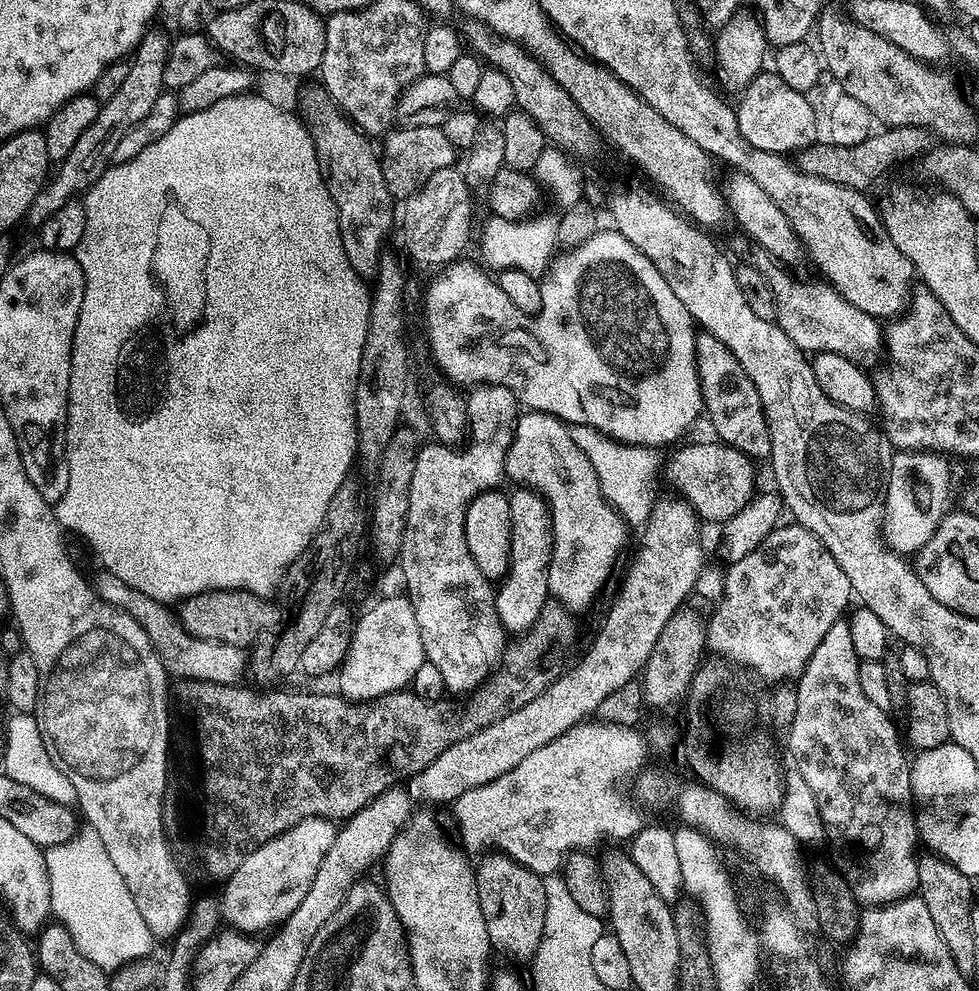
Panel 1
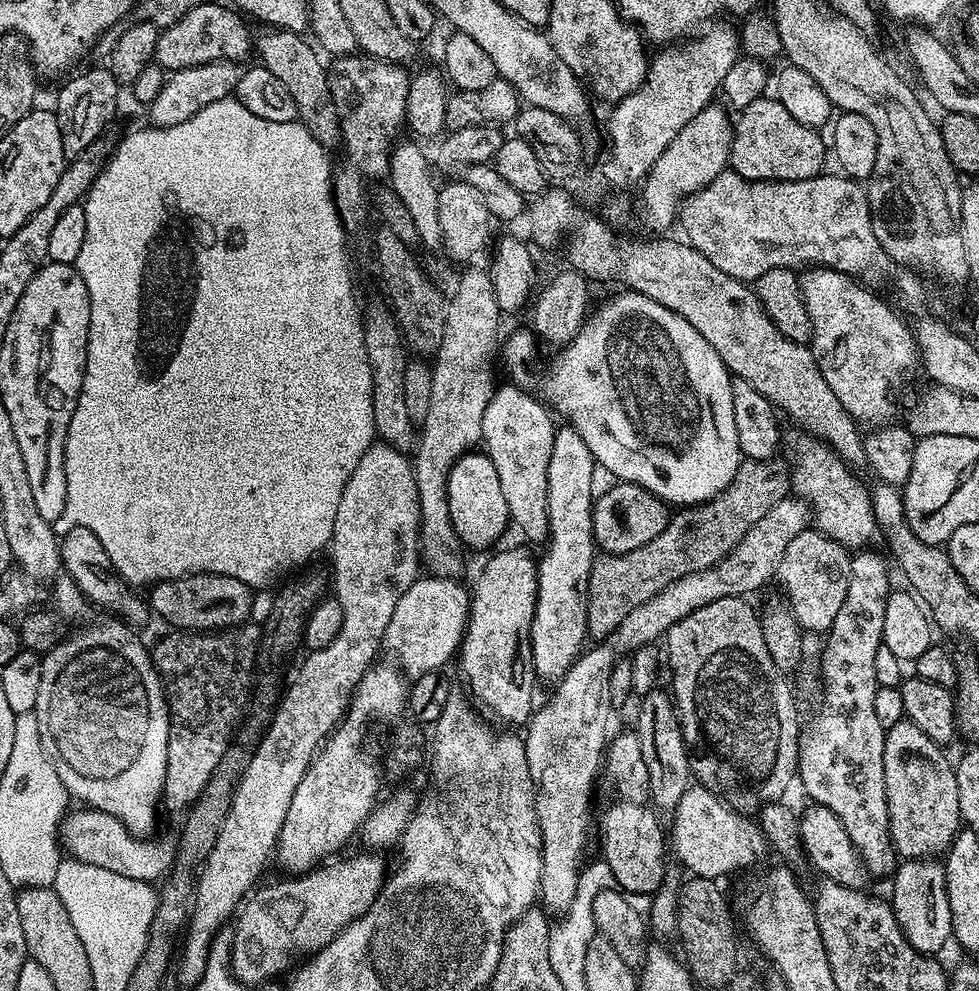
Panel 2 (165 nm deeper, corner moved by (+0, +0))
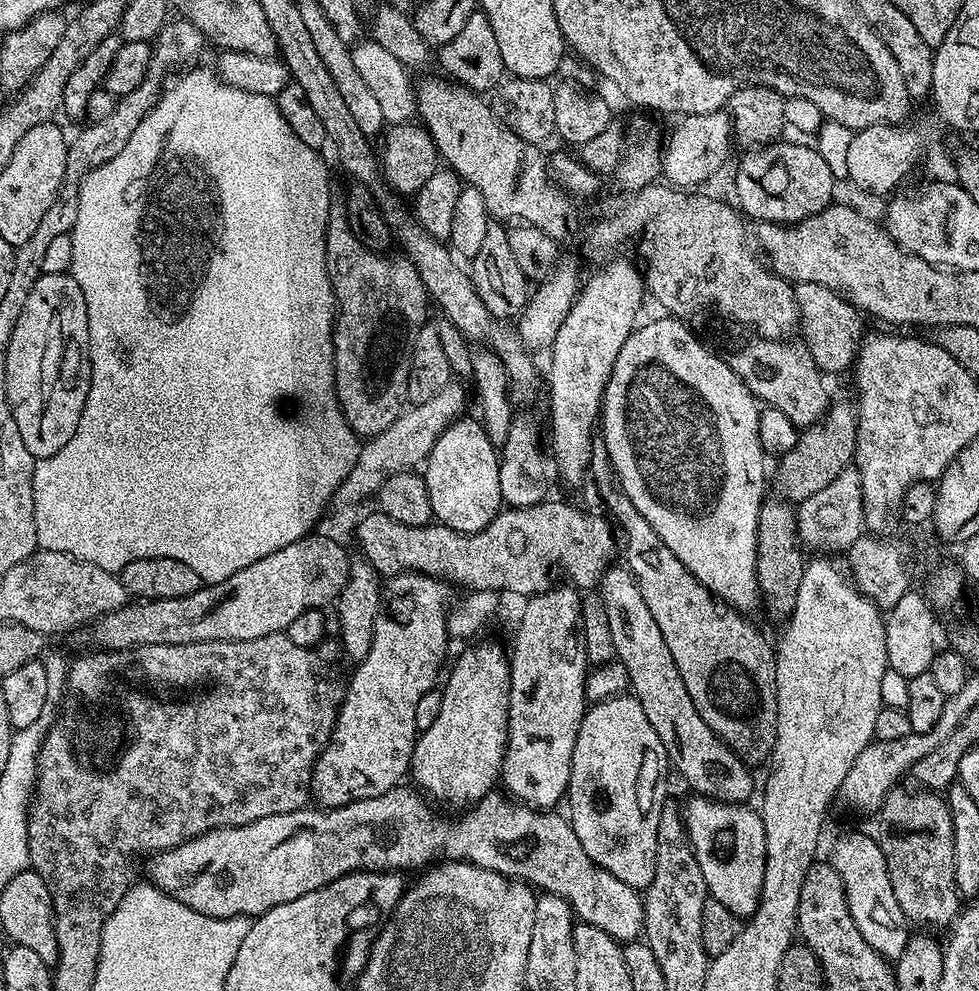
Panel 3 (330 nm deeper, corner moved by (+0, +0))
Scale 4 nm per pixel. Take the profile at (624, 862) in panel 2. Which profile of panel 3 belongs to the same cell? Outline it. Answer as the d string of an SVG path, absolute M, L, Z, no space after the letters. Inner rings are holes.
M616 696L612 700L592 704L585 711L578 738L574 742L574 758L566 793L567 815L574 834L578 834L578 842L582 842L582 850L590 854L593 862L602 866L602 870L610 870L610 874L626 882L626 886L637 890L648 888L654 878L658 818L666 803L664 768L668 767L668 755L662 746L662 738L658 738L654 726L650 726L635 696Z

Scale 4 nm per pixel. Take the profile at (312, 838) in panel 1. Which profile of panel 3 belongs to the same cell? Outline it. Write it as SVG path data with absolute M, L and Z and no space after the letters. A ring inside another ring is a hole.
M406 572L387 581L382 596L380 612L374 622L372 645L364 660L355 665L356 673L347 681L344 702L336 715L332 738L316 759L312 770L312 796L317 805L324 808L341 808L350 802L374 798L386 794L386 790L397 787L409 771L412 751L418 739L414 710L418 698L431 688L437 687L436 675L440 663L448 652L448 602L449 585L434 576L423 576L421 572Z

